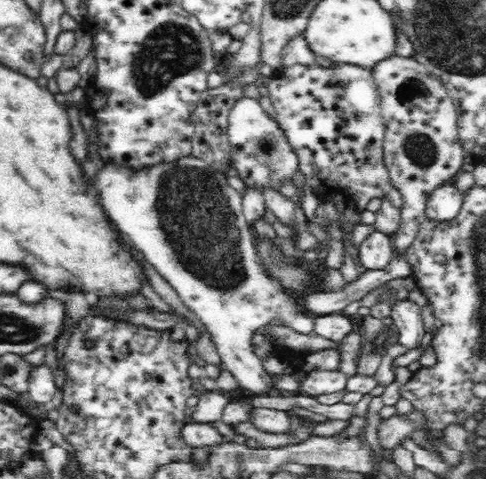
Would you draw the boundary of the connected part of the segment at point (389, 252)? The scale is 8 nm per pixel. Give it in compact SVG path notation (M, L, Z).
M374 231L361 242L358 248L358 256L360 256L360 264L366 270L382 270L388 266L395 254L395 248L391 241L392 237Z

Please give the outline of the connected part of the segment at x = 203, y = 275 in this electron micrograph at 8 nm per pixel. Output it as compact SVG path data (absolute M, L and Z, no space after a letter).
M192 156L137 171L112 164L100 165L97 174L96 188L100 190L98 193L102 210L114 220L117 230L134 240L132 246L142 252L145 260L154 266L177 292L183 304L208 329L224 372L233 375L248 395L278 392L272 384L272 377L266 374L262 360L254 353L253 338L274 318L282 320L284 325L295 332L310 334L313 333L315 318L304 313L300 309L300 299L290 296L258 261L255 237L243 214L242 197L230 187L226 174Z

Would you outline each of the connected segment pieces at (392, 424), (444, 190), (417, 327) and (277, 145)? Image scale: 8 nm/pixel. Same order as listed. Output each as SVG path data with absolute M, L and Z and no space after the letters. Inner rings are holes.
M415 408L408 416L394 415L387 420L381 420L377 426L379 444L381 448L394 449L400 440L410 438L412 430L416 428L427 430L427 418Z
M454 182L438 184L428 196L425 215L438 222L452 220L460 212L462 198L463 192L458 190Z
M409 299L397 300L390 314L398 328L399 343L413 349L422 346L426 331L422 322L422 309Z
M244 96L240 100L236 100L234 106L229 110L227 135L231 144L231 166L238 170L238 177L243 180L245 186L258 189L271 186L278 190L283 183L292 182L293 175L299 170L298 156L294 153L294 149L279 128L277 121L262 109L257 99Z

